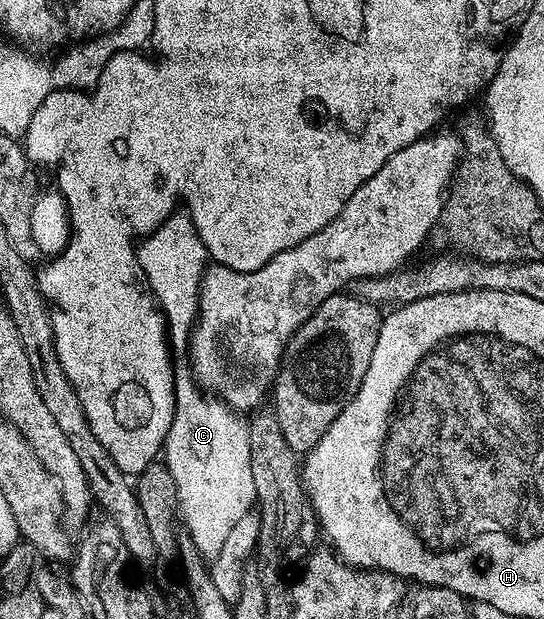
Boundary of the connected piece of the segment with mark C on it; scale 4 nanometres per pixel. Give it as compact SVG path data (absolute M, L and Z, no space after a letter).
M188 370L176 372L173 394L177 397L177 405L173 408L171 429L165 438L163 462L169 467L171 476L175 479L180 522L182 524L185 522L185 527L189 530L186 531L188 538L195 541L195 549L199 549L205 560L212 561L216 559L219 549L227 541L227 532L235 525L235 521L250 514L257 503L255 482L251 478L249 424L232 407L206 398Z

